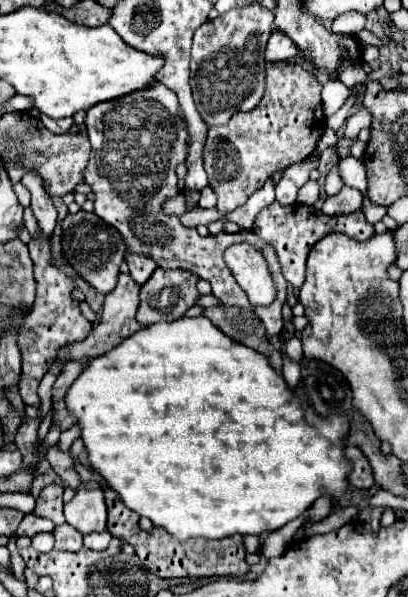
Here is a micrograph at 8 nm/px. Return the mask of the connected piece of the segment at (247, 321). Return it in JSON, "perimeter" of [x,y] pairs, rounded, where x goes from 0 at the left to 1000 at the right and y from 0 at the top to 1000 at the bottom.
{"perimeter":[[[520,514],[505,518],[500,528],[559,564],[569,564],[583,575],[598,575],[613,585],[627,585],[647,591],[662,605],[662,611],[676,618],[676,625],[691,625],[691,591],[672,585],[647,561],[642,541],[623,531],[618,518],[583,518],[583,514]]]}

